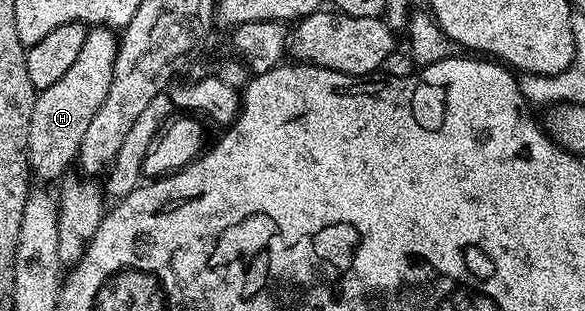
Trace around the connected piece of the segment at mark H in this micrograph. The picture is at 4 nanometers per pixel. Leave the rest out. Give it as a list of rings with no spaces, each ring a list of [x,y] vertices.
[[[90,26],[85,33],[83,49],[79,49],[79,57],[75,57],[71,69],[67,69],[55,85],[40,88],[31,112],[27,142],[29,170],[36,178],[38,175],[41,179],[57,181],[74,166],[83,145],[83,133],[87,133],[91,117],[99,113],[99,105],[103,105],[103,97],[107,97],[107,89],[111,89],[118,42],[118,36],[110,28]]]

